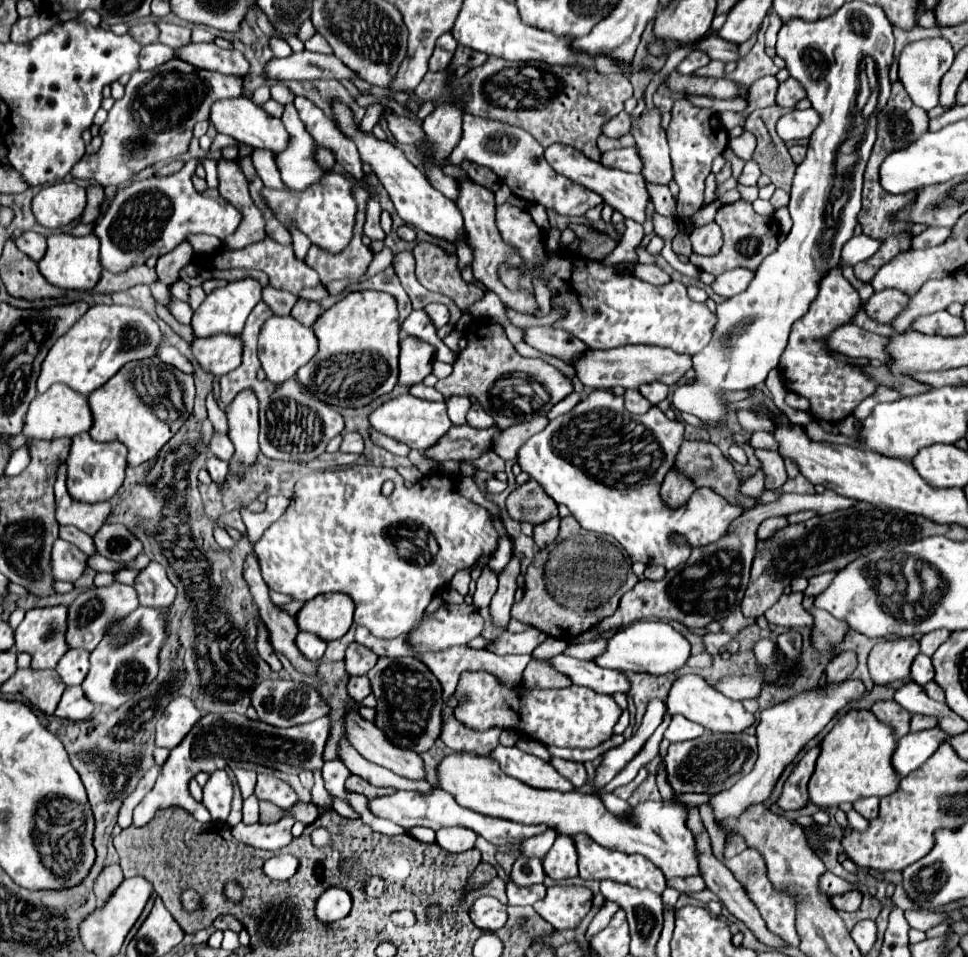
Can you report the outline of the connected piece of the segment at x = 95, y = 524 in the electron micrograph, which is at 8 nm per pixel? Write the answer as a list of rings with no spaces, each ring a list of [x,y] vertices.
[[[65,463],[59,465],[55,481],[55,501],[57,501],[57,521],[61,525],[73,525],[87,535],[95,535],[105,523],[111,511],[109,503],[79,503],[73,501],[65,489]]]

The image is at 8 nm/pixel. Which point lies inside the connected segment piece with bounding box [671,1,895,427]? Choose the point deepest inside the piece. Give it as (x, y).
(827, 56)

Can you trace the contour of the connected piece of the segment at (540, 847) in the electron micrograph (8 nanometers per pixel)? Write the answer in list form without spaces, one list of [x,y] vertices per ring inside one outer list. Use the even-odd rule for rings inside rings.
[[[549,827],[545,833],[535,835],[535,837],[527,839],[527,841],[523,841],[523,847],[521,847],[523,855],[525,857],[539,857],[541,859],[551,849],[555,839],[557,839],[557,831],[553,827]]]

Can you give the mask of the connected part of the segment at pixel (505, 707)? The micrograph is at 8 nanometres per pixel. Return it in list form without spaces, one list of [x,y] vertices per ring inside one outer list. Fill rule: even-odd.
[[[465,671],[457,683],[455,699],[455,717],[471,729],[485,731],[491,727],[505,727],[547,745],[571,749],[585,749],[607,741],[607,737],[613,735],[613,727],[621,715],[621,707],[613,701],[611,695],[601,695],[587,687],[571,685],[565,689],[541,691],[519,685],[517,689],[505,689],[493,675],[485,671],[475,671],[475,675]]]

